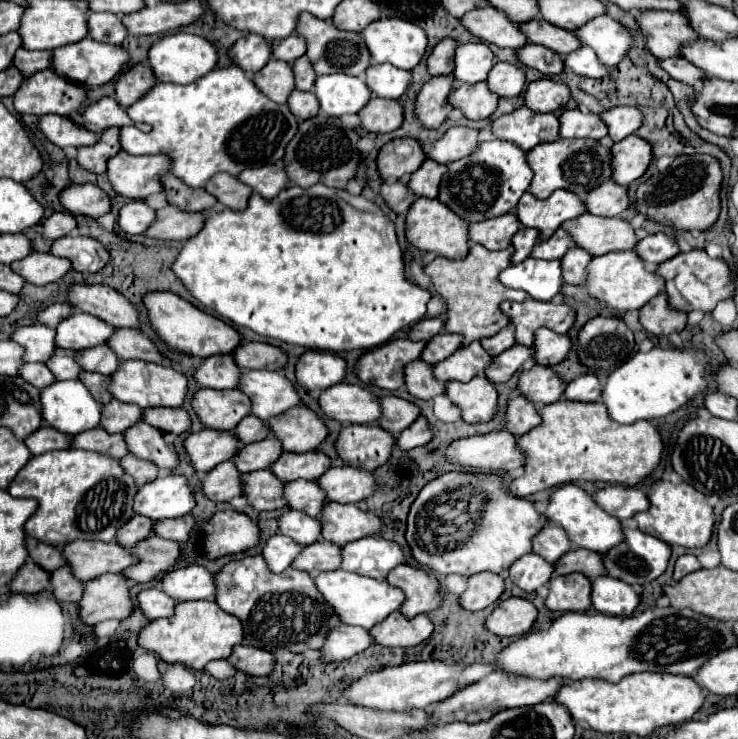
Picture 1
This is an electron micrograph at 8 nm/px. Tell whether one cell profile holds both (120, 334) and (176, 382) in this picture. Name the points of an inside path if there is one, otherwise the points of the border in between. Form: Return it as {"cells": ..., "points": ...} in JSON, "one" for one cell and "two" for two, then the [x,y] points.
{"cells":"two","points":[[122,361],[134,359],[139,361],[155,362],[159,365],[164,366],[175,366]]}

